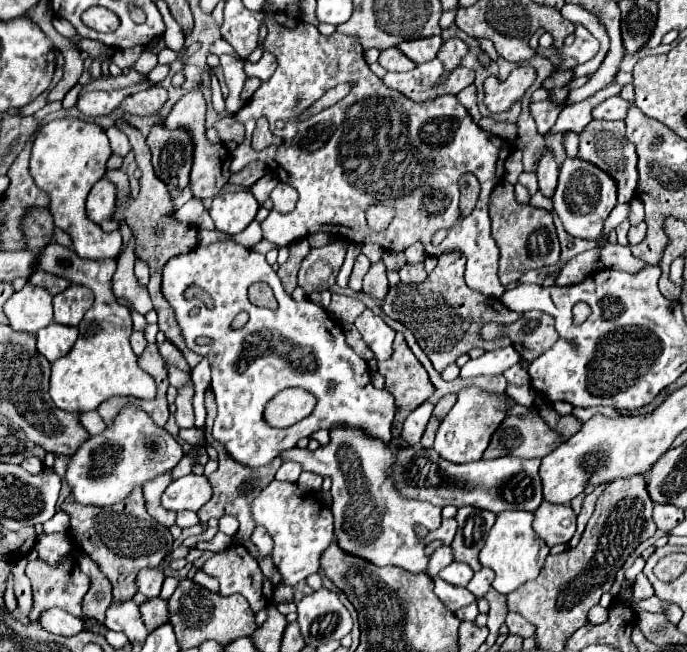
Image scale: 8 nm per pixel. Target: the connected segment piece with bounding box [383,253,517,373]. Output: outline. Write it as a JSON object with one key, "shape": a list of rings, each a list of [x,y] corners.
{"shape":[[[461,253],[439,255],[437,267],[427,275],[423,283],[399,283],[395,287],[389,287],[383,299],[383,313],[395,321],[401,321],[415,335],[419,347],[429,357],[437,373],[443,373],[447,365],[455,363],[457,357],[469,353],[473,347],[481,347],[485,351],[507,347],[511,343],[509,337],[497,337],[489,343],[479,335],[479,331],[487,321],[497,321],[503,325],[517,321],[517,313],[507,309],[501,301],[469,289],[465,285],[463,271],[465,257]]]}

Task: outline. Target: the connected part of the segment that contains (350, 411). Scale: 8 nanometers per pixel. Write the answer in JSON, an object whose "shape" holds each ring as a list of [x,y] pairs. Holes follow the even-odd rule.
{"shape":[[[225,237],[219,239],[207,247],[197,247],[191,253],[177,255],[169,259],[169,263],[163,269],[163,295],[169,301],[169,305],[175,311],[175,321],[181,329],[181,335],[187,343],[187,347],[193,353],[199,353],[211,361],[211,389],[215,393],[215,401],[219,407],[215,425],[213,425],[213,437],[227,449],[227,453],[237,459],[239,463],[245,463],[247,467],[261,467],[275,457],[281,455],[285,449],[293,449],[299,439],[309,437],[311,433],[319,429],[331,429],[335,423],[347,423],[351,427],[361,427],[369,431],[369,435],[379,437],[383,441],[391,441],[391,423],[395,415],[395,403],[393,395],[385,389],[375,389],[371,383],[371,373],[367,363],[345,343],[343,329],[337,321],[333,321],[325,309],[311,303],[309,299],[293,301],[281,287],[281,281],[277,279],[277,273],[271,269],[271,265],[265,261],[265,255],[247,249],[243,245],[237,245],[233,239]],[[255,281],[265,281],[277,299],[277,309],[265,309],[255,307],[247,299],[247,289]],[[189,285],[197,285],[203,291],[207,291],[213,297],[215,307],[207,309],[203,301],[199,299],[185,299],[183,291]],[[197,307],[197,315],[189,315],[189,311]],[[239,311],[249,313],[249,323],[241,329],[231,329],[231,323]],[[287,387],[301,387],[317,397],[317,407],[313,413],[285,429],[271,427],[263,413],[265,405],[283,389]]]}

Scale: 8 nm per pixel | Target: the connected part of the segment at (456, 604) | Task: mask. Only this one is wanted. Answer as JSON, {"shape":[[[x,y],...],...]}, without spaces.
{"shape":[[[433,579],[433,581],[435,581],[435,593],[451,611],[457,611],[475,601],[475,597],[465,587],[453,587],[443,579]]]}

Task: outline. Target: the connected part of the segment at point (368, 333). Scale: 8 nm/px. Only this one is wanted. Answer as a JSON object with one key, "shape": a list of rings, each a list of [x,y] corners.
{"shape":[[[365,309],[355,319],[355,327],[361,333],[363,341],[367,343],[367,347],[375,353],[377,361],[385,361],[391,357],[393,353],[391,345],[393,345],[395,331],[379,315],[375,315],[371,309]]]}

